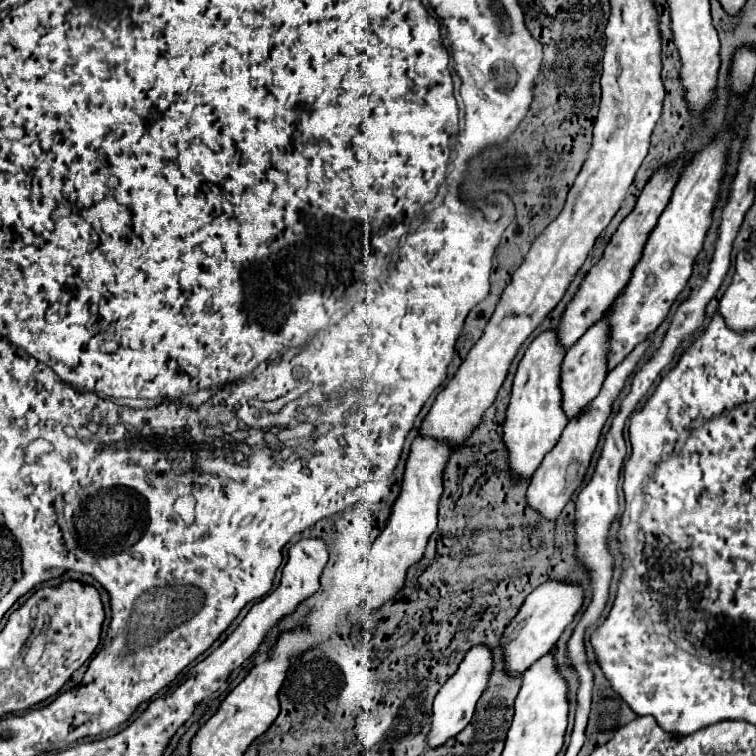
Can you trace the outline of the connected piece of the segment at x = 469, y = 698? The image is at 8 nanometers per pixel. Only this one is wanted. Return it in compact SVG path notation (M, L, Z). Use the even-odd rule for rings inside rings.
M475 646L467 652L465 660L461 662L459 670L441 686L433 700L433 716L431 716L431 730L427 734L427 746L429 748L439 748L443 746L449 738L457 736L471 720L475 712L475 704L479 696L483 694L489 674L491 674L493 662L491 662L491 652L487 646Z

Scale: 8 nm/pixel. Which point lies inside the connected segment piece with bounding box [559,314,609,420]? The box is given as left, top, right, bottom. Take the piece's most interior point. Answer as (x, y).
(582, 374)

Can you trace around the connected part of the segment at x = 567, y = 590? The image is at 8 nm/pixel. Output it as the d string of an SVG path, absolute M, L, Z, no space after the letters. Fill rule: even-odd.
M545 582L535 592L531 592L523 606L519 608L517 616L511 620L511 624L505 628L499 646L503 650L503 670L507 676L515 678L517 674L523 674L527 668L531 668L533 662L537 662L541 656L545 656L561 636L567 624L573 622L575 614L579 612L583 602L581 586L577 584L563 584L563 582Z

